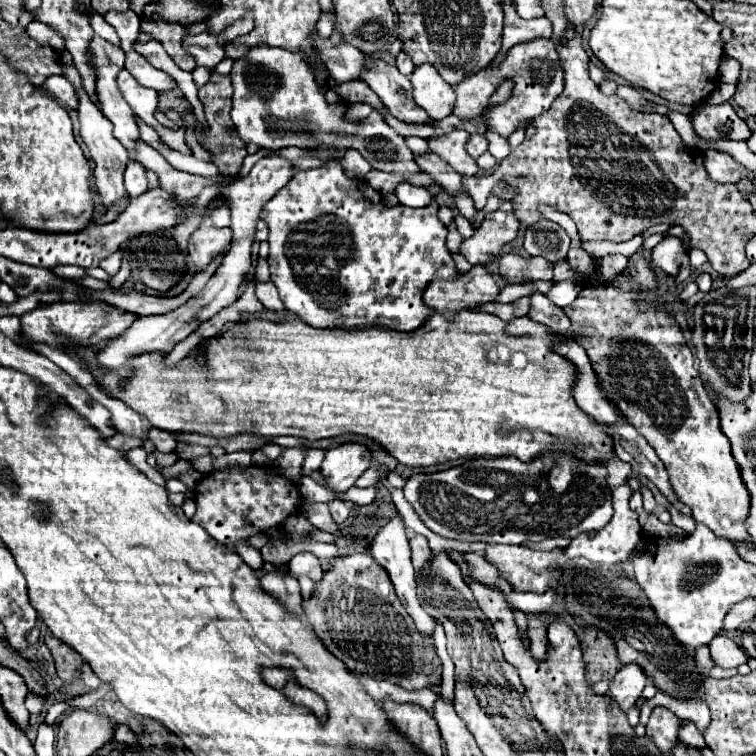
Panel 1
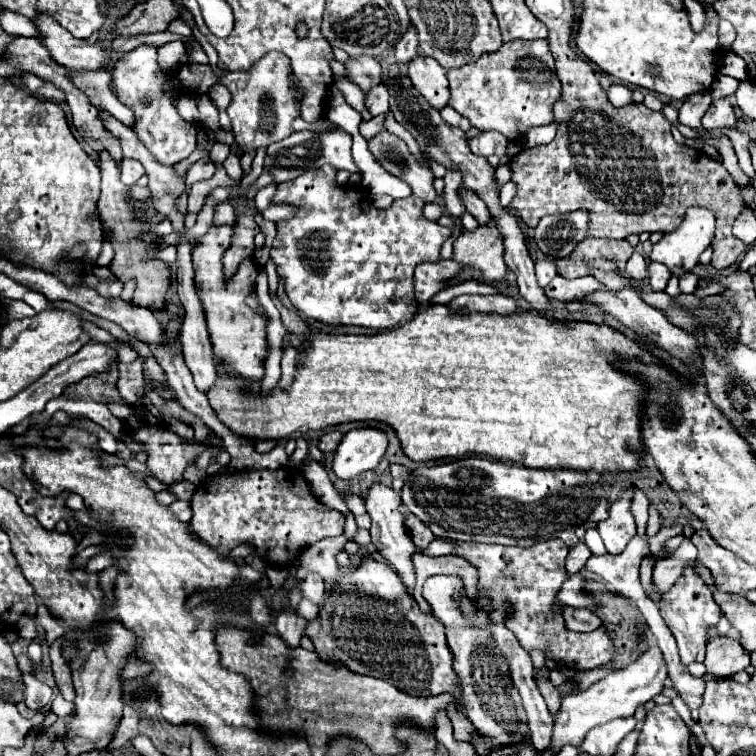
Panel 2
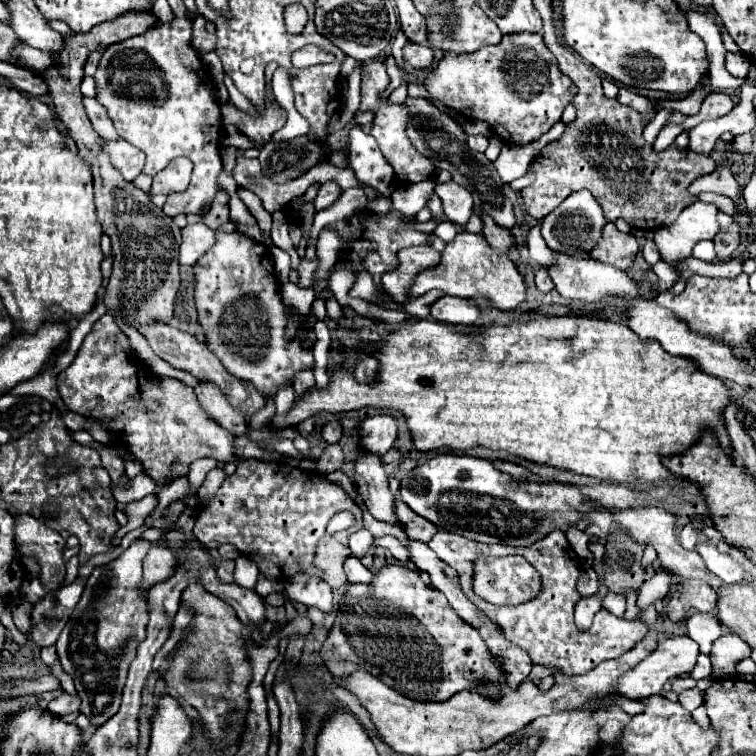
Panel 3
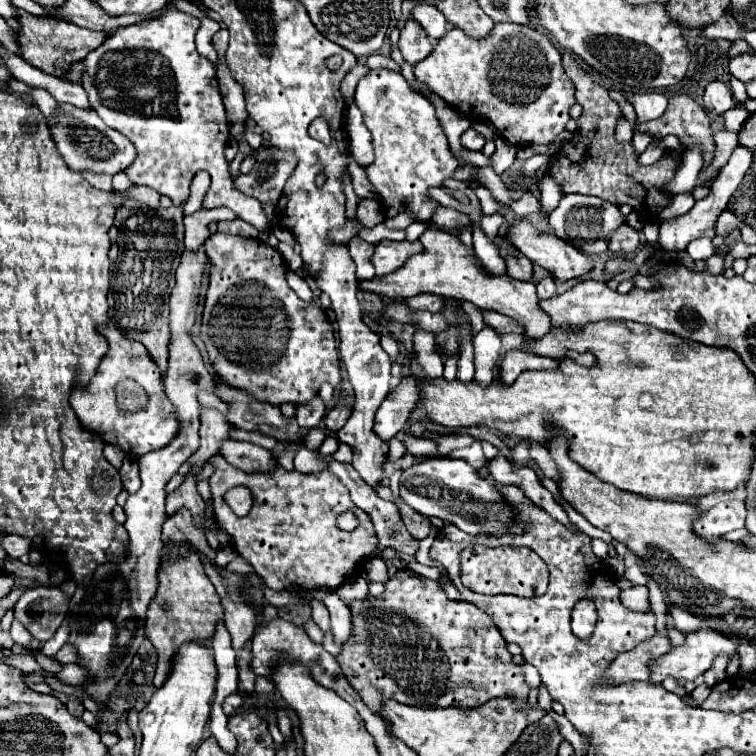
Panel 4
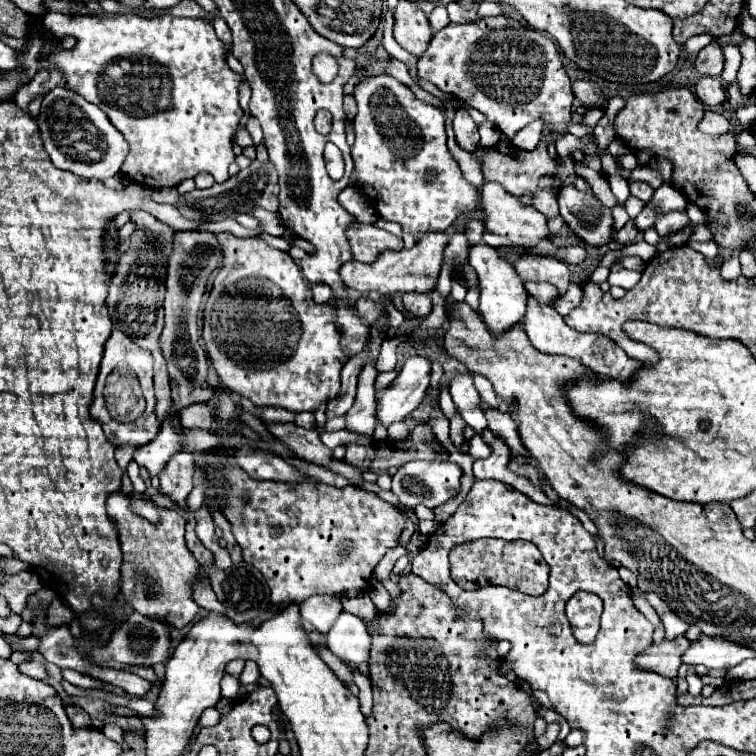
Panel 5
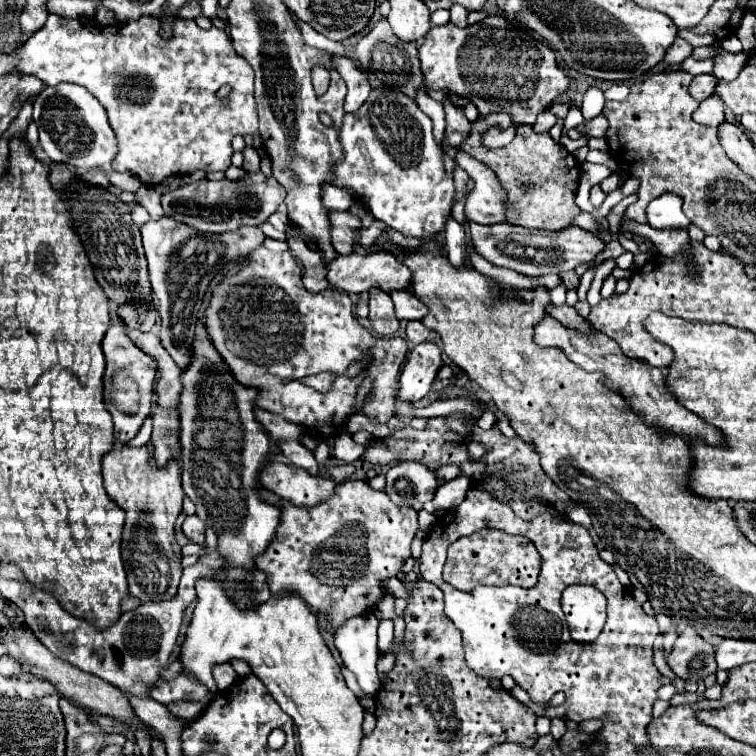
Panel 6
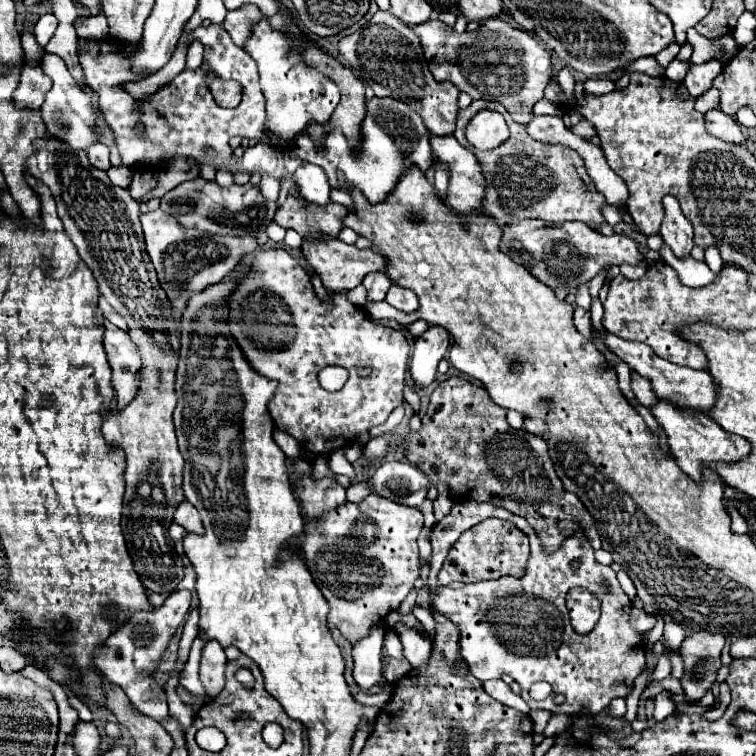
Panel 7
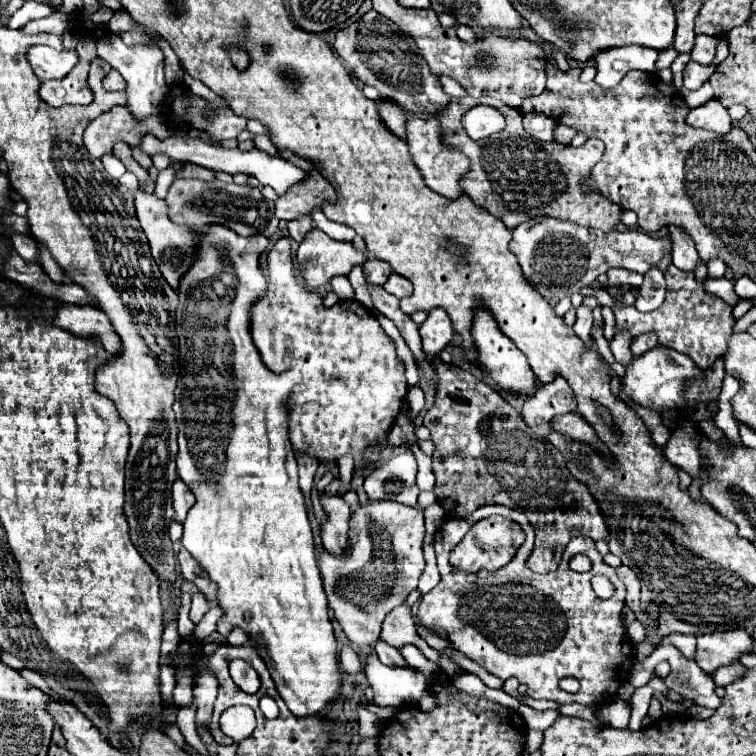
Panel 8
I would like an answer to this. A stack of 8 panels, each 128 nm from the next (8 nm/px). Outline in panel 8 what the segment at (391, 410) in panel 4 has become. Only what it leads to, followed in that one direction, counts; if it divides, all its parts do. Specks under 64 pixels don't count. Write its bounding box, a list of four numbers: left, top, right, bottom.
[420,308,454,360]

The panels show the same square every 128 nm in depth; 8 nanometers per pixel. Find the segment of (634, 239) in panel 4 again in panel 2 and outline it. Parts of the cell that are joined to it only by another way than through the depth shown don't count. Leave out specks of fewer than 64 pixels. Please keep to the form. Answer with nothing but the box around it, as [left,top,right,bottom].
[556,238,634,278]

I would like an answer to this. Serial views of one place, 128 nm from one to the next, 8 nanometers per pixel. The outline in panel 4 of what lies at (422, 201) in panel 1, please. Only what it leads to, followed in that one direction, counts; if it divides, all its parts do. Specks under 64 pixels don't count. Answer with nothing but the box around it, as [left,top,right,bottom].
[344,100,372,166]

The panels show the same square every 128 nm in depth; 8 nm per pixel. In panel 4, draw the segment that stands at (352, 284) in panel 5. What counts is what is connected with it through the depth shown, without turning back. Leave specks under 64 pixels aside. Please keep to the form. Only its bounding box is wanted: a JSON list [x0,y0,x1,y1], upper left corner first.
[358,228,596,368]

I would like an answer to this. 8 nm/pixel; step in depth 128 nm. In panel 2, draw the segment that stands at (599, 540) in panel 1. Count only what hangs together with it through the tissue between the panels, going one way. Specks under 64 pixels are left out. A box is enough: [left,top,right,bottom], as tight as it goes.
[566,490,634,574]

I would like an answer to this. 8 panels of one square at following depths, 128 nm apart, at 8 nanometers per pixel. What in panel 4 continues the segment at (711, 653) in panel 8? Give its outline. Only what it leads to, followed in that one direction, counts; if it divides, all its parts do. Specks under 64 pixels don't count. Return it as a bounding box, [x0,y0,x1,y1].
[606,636,672,682]

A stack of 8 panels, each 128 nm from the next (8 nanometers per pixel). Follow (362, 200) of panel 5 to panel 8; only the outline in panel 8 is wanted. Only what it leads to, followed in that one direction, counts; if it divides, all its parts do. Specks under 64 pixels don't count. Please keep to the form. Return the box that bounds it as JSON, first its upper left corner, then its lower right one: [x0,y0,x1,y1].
[138,134,306,194]

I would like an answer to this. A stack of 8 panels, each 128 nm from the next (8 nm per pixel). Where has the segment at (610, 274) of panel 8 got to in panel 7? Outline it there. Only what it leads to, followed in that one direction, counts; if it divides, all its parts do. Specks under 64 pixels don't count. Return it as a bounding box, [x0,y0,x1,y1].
[620,262,647,280]

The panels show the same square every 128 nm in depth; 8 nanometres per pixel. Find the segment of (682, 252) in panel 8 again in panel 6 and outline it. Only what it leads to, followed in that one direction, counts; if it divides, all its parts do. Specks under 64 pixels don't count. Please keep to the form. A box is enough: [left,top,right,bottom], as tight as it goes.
[648,194,690,230]

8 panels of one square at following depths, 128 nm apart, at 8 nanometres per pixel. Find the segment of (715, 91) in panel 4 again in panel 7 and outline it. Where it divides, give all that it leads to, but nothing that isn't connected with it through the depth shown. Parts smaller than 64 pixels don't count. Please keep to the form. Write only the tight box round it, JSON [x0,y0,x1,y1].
[684,60,722,98]

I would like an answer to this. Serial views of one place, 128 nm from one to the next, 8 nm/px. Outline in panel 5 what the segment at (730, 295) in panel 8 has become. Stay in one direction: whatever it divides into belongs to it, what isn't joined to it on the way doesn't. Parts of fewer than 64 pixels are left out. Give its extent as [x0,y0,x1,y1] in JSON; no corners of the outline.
[512,120,688,238]

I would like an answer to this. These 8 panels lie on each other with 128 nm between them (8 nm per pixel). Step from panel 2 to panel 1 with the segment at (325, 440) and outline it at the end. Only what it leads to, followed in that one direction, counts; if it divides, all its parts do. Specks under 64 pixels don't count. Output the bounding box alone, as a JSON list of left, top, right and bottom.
[302,448,326,476]

